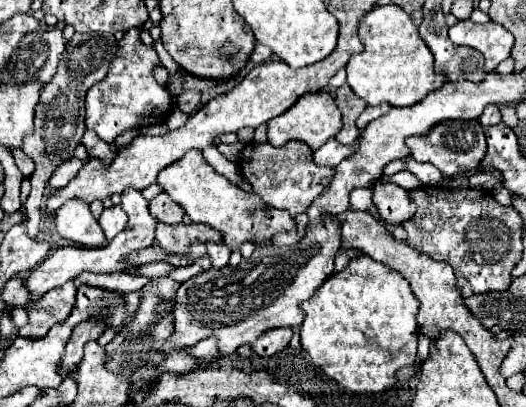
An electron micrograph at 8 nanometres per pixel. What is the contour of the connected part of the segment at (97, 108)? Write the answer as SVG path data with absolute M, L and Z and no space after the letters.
M128 30L118 46L120 50L116 56L116 66L112 64L106 78L94 84L86 94L86 130L94 130L98 138L108 144L112 144L114 138L128 128L164 122L172 104L170 92L152 76L152 68L160 60L154 48L148 48L140 42L140 30Z

